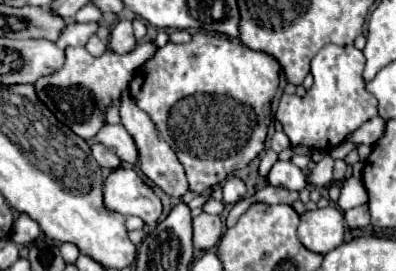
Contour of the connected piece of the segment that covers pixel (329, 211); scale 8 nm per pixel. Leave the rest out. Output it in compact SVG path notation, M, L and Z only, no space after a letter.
M336 207L306 211L300 217L298 239L314 253L328 253L344 241L344 215Z

